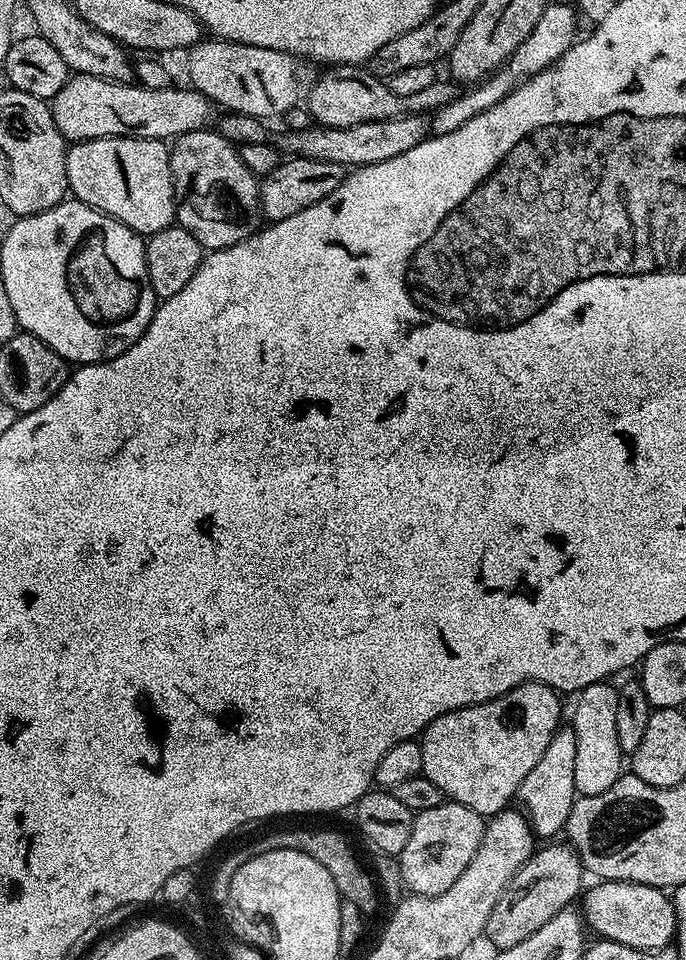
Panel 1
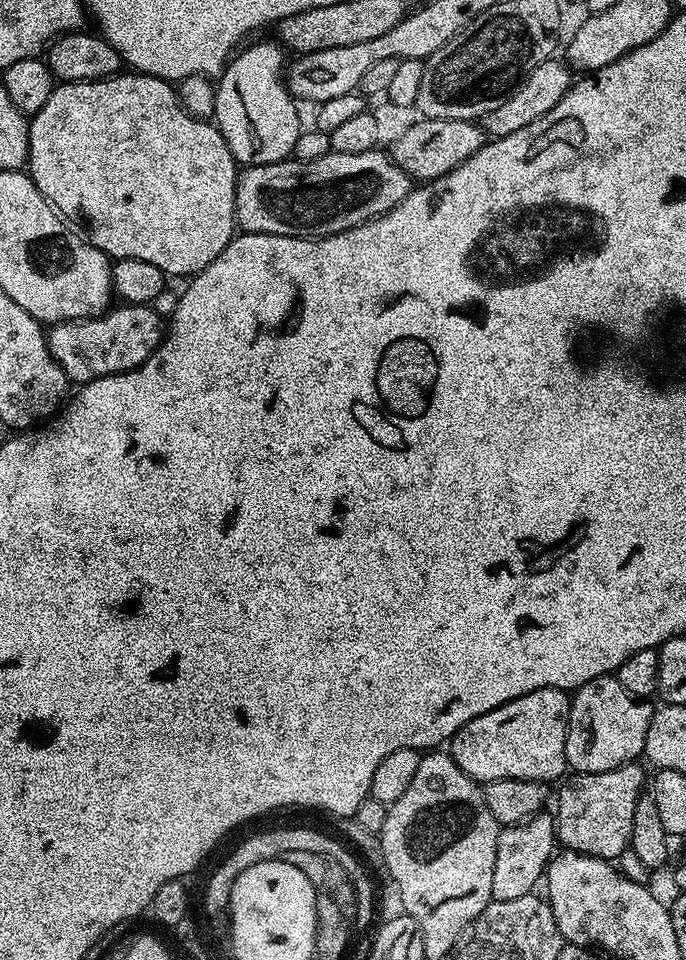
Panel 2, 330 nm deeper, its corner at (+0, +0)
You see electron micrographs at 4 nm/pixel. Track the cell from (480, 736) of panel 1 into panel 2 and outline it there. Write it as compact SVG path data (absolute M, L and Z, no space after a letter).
M563 688L534 690L522 698L514 698L462 726L450 741L450 755L466 775L477 782L514 778L515 780L559 781L569 771L566 758L568 709L570 696Z

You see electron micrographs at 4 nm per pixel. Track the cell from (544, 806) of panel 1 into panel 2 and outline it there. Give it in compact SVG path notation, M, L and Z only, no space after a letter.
M537 814L525 820L523 824L501 827L498 838L498 854L494 854L493 900L522 898L533 891L536 883L540 884L545 869L554 856L557 847L556 822L551 815Z

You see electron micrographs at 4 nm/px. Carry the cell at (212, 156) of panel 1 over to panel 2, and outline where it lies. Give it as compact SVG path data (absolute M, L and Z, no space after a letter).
M373 150L362 154L328 152L322 158L289 158L273 164L250 164L236 178L236 223L239 231L253 236L302 236L319 238L337 236L359 224L384 216L414 187L411 176L392 161L387 151Z

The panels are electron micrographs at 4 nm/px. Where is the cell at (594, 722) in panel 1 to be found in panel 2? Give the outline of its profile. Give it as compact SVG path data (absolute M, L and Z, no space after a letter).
M615 675L599 676L575 689L568 709L568 733L566 734L566 758L568 767L573 773L605 772L621 768L623 764L639 761L644 754L646 730L650 730L650 722L654 711L647 699L631 696L616 681Z

